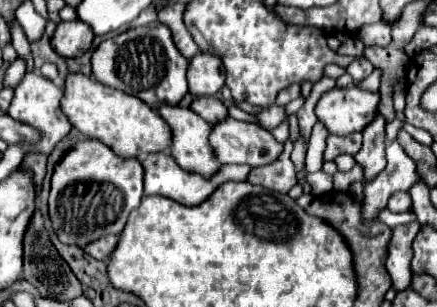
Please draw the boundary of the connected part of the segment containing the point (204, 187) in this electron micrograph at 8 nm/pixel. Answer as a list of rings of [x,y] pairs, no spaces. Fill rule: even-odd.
[[[149,154],[149,158],[145,158],[143,162],[143,170],[145,170],[145,196],[167,196],[173,198],[185,206],[195,206],[199,202],[203,202],[205,198],[209,198],[209,194],[213,194],[213,190],[227,180],[247,180],[251,168],[249,166],[225,166],[225,170],[221,170],[221,174],[217,174],[217,178],[213,178],[213,182],[205,182],[205,178],[197,178],[195,174],[185,174],[185,170],[181,170],[177,166],[177,162],[173,162],[171,154]]]

